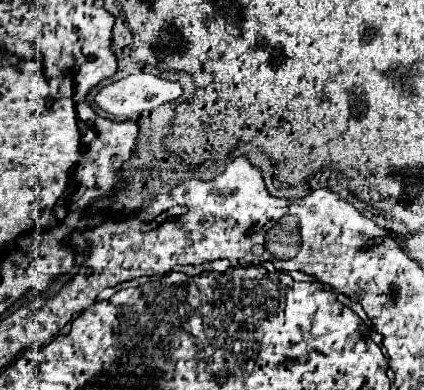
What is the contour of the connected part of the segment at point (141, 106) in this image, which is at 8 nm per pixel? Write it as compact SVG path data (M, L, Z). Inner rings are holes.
M131 74L103 86L95 96L95 102L115 118L131 118L165 102L173 102L181 94L183 90L177 82L169 82L155 74Z

